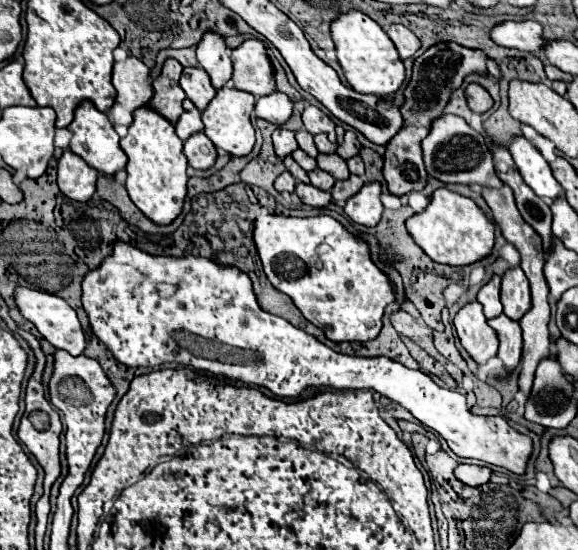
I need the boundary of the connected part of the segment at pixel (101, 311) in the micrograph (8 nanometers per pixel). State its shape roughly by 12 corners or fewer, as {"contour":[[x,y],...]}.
{"contour":[[116,242],[84,278],[124,366],[280,398],[372,388],[452,452],[524,474],[530,436],[390,358],[264,312],[250,278]]}

